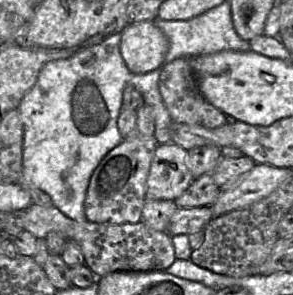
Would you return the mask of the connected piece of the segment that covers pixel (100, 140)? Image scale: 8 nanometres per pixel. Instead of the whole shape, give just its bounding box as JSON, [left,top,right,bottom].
[18,33,173,222]

